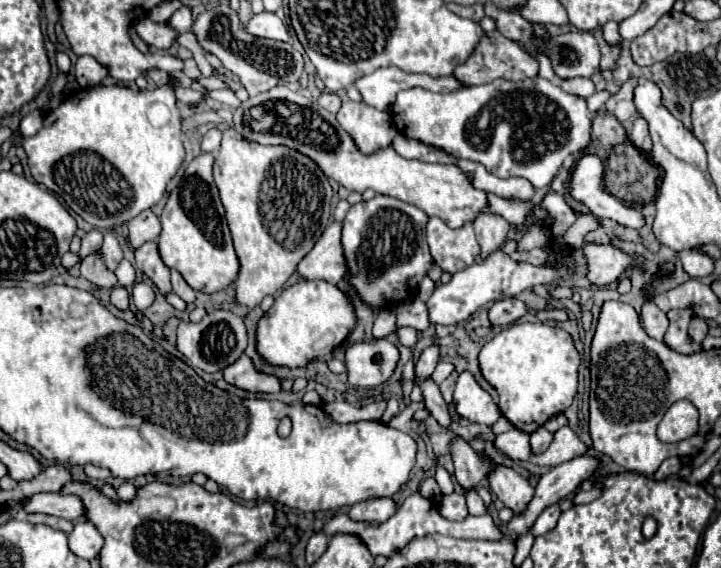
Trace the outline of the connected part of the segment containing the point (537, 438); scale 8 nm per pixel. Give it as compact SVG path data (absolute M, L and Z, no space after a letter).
M540 427L538 431L534 431L534 433L530 435L530 449L532 449L534 455L546 451L550 443L552 443L552 433L546 431L544 427Z

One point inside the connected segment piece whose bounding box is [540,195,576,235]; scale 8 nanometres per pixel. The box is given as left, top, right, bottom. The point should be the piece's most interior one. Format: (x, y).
(557, 207)

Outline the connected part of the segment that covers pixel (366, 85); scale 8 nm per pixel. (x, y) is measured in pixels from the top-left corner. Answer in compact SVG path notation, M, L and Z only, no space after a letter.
M386 67L378 69L372 75L360 77L356 81L356 87L364 99L364 103L386 111L396 99L396 93L402 89L412 89L412 87L424 87L434 93L452 93L464 87L462 81L454 77L444 77L444 79L432 79L430 75L408 75L404 71L396 71L396 67Z

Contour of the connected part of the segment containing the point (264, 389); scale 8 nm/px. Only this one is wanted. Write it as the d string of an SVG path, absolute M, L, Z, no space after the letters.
M246 353L232 367L224 369L224 379L252 393L280 393L282 391L282 381L276 375L266 375L258 371Z

